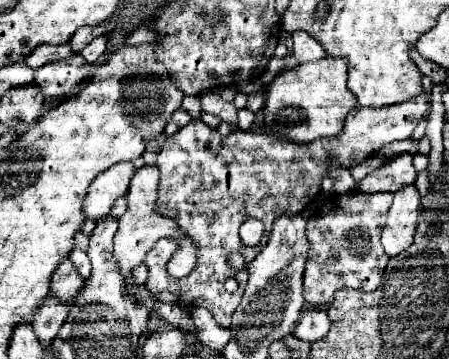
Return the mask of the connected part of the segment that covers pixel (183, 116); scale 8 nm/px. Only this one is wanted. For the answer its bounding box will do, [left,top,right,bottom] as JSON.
[164,107,190,137]

